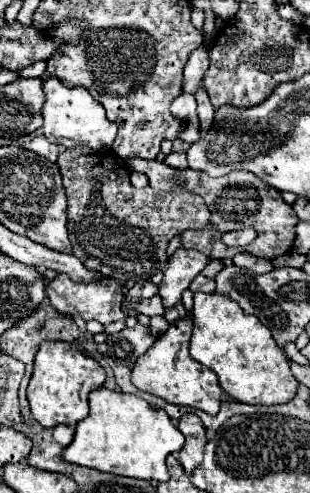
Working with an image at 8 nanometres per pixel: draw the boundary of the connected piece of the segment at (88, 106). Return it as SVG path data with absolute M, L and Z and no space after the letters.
M50 76L44 82L44 92L46 92L46 102L42 108L42 116L44 116L42 130L50 142L62 144L66 148L80 144L80 146L88 146L94 150L98 150L100 146L104 148L112 146L118 126L106 118L102 104L98 104L98 100L94 100L94 96L86 88L66 86L56 76Z

